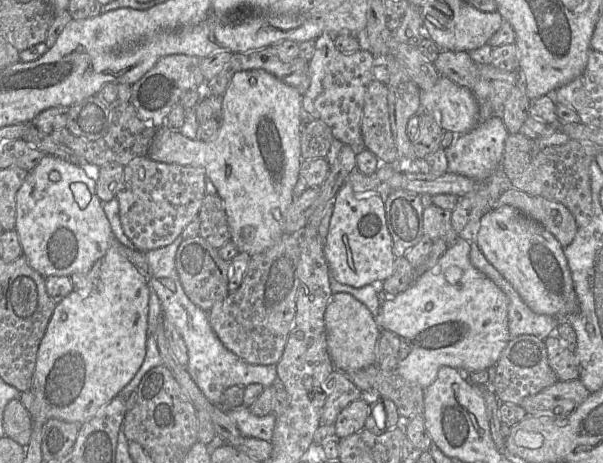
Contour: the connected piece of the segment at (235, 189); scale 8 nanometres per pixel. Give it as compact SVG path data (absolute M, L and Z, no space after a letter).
M264 70L236 72L222 96L220 126L214 140L189 139L163 125L156 128L149 148L148 157L154 161L200 167L205 171L224 203L231 241L240 252L250 256L270 248L284 234L291 234L283 232L282 218L294 200L293 189L300 176L302 96L295 87Z

